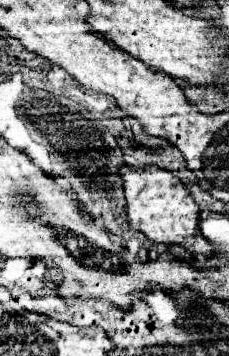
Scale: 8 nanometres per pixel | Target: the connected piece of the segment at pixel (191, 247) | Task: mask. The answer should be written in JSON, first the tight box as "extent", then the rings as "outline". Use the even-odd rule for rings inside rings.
{"extent":[124,169,212,255],"outline":[[[166,169],[124,171],[124,193],[128,201],[128,223],[132,229],[144,233],[154,243],[178,245],[190,253],[206,255],[206,247],[212,247],[200,233],[200,209],[190,197],[188,189]]]}

